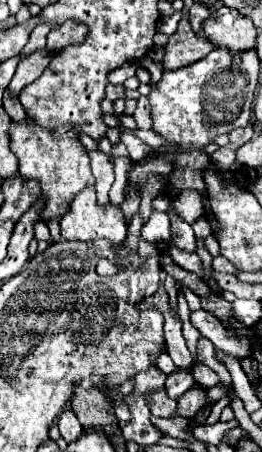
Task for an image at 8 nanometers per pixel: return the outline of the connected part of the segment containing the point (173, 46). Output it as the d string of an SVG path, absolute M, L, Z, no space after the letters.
M184 16L178 24L178 30L168 38L168 44L164 46L164 70L178 70L182 66L188 66L206 54L212 52L212 44L206 42L206 38L200 34L194 34L188 22L188 16Z

